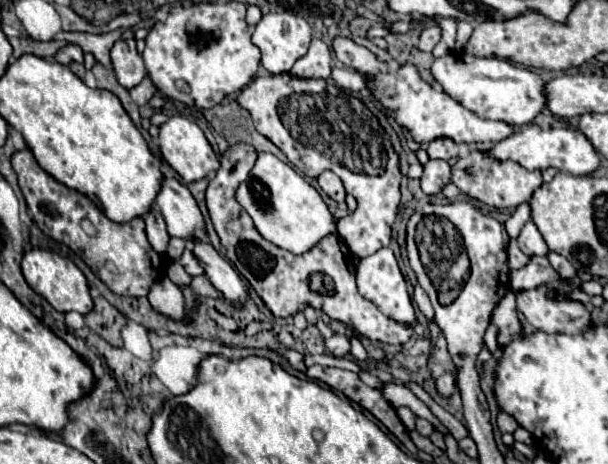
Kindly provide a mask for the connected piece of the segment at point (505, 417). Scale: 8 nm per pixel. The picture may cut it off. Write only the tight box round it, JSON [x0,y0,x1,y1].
[497,413,519,433]

